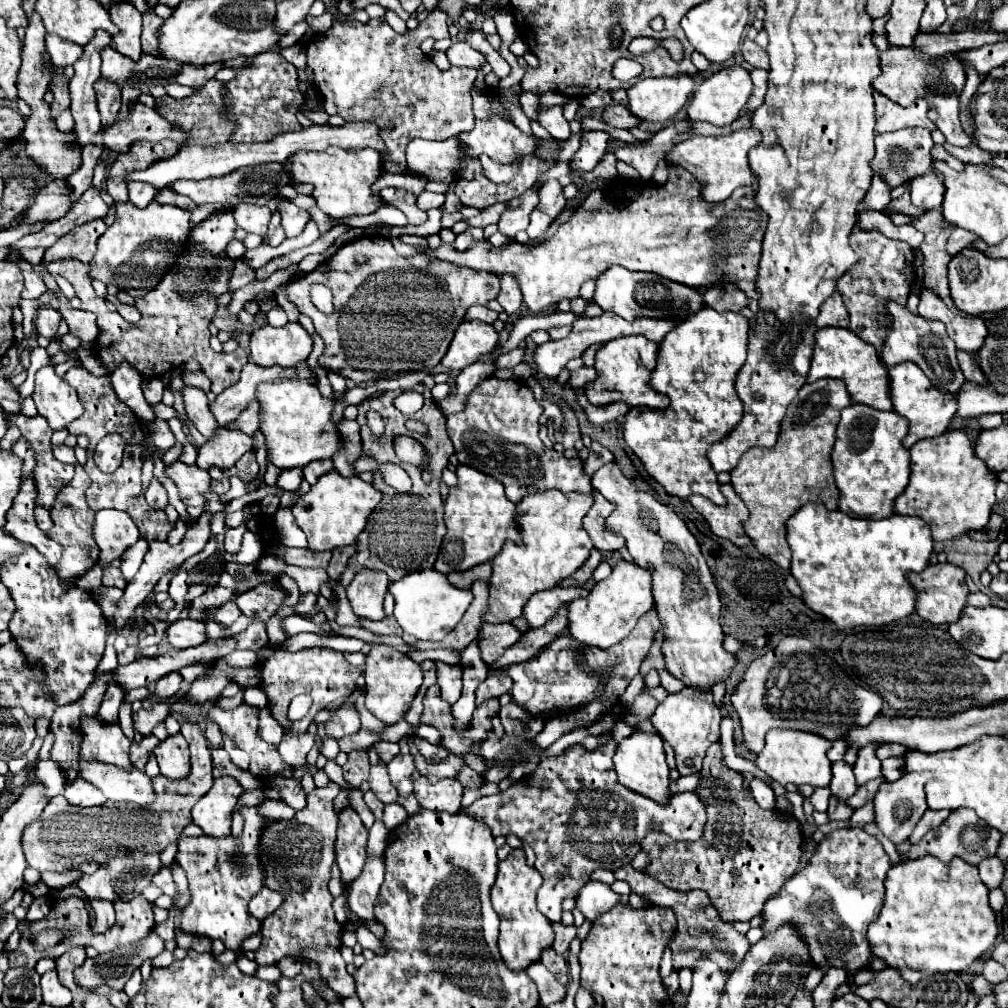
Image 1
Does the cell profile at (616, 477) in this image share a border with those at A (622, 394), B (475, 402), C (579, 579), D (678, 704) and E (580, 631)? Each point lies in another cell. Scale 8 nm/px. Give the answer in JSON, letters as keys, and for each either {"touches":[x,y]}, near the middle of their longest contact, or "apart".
{"A":"apart","B":{"touches":[610,513]},"C":"apart","D":{"touches":[698,689]},"E":{"touches":[651,581]}}

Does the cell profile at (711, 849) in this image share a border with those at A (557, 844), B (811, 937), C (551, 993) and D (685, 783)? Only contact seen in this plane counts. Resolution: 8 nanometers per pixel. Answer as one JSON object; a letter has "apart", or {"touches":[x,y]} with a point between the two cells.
{"A":{"touches":[681,840]},"B":{"touches":[779,890]},"C":"apart","D":{"touches":[698,781]}}

